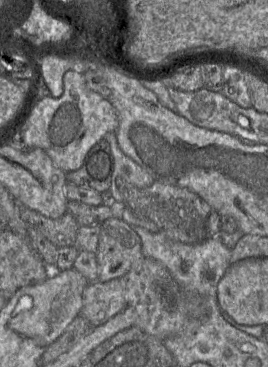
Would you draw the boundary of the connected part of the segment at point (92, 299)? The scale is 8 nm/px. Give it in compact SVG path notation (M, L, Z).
M120 277L107 282L101 282L98 279L93 283L89 283L83 291L82 301L80 315L86 318L92 327L99 326L126 307L125 280Z

